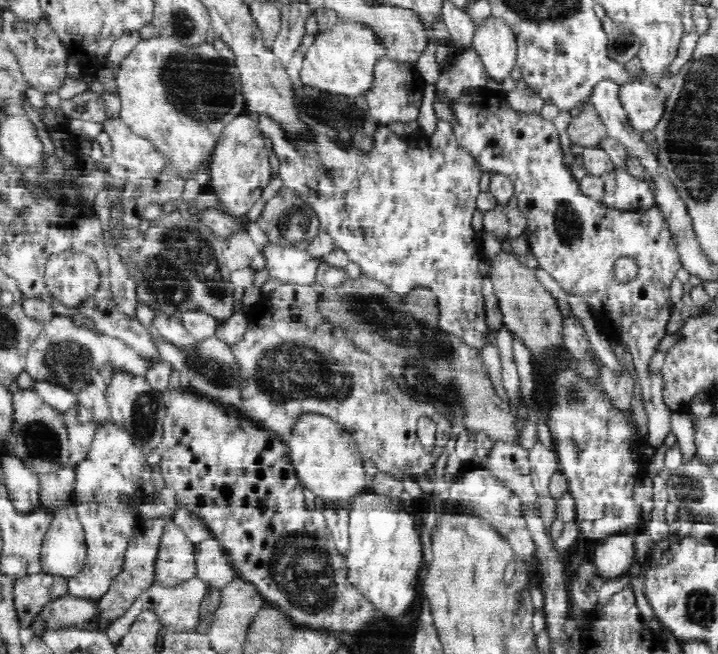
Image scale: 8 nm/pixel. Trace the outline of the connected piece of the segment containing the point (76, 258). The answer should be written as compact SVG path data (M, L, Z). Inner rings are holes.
M68 252L52 258L43 275L46 291L66 308L82 306L99 288L96 264L84 254Z

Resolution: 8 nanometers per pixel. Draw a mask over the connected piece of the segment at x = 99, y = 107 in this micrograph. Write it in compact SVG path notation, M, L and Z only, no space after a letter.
M94 90L77 94L69 101L61 101L61 108L68 119L80 118L90 122L103 123L107 117L104 114L104 103L101 94Z

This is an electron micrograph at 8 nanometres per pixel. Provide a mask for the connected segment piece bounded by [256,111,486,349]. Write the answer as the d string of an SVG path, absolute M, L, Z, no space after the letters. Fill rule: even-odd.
M267 111L258 113L258 121L256 121L258 131L262 133L262 137L270 138L270 142L272 142L272 148L279 160L278 176L283 180L283 186L293 190L296 196L302 199L302 202L317 216L320 229L333 237L337 249L342 250L347 256L348 263L360 266L364 278L378 282L389 293L400 297L400 299L406 300L416 289L432 290L437 299L440 314L439 322L441 323L442 330L460 335L460 338L463 338L464 342L467 342L473 348L478 349L482 347L482 342L484 342L482 336L484 336L484 330L486 330L485 302L482 293L484 280L477 266L480 262L483 262L485 257L480 248L479 235L475 233L471 224L474 212L477 210L477 198L480 195L479 182L481 180L481 170L477 165L477 160L468 150L459 145L452 123L438 119L435 132L425 137L425 142L415 148L408 146L406 140L403 140L398 134L392 133L392 130L387 125L382 124L378 124L374 128L372 135L369 136L370 143L368 147L344 148L321 130L309 128L305 125L300 126L294 132L288 132L279 122L279 118L275 118L274 114L269 114Z

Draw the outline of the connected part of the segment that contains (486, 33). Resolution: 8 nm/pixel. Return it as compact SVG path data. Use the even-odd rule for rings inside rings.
M490 15L482 24L475 26L472 48L480 55L485 71L492 78L492 84L510 77L510 71L516 66L517 44L512 29L501 17Z

